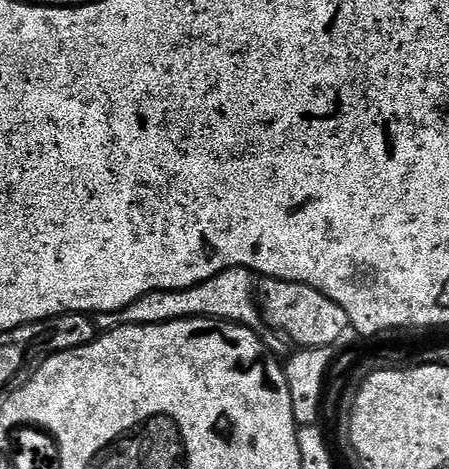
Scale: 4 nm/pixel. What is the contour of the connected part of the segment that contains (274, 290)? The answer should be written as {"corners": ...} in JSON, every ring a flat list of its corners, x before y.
{"corners":[[260,279,257,284,257,303,262,323,284,332,299,348,331,348,349,332,345,310,341,310,341,306,337,306,337,302,330,300,325,293,316,293,304,284]]}

